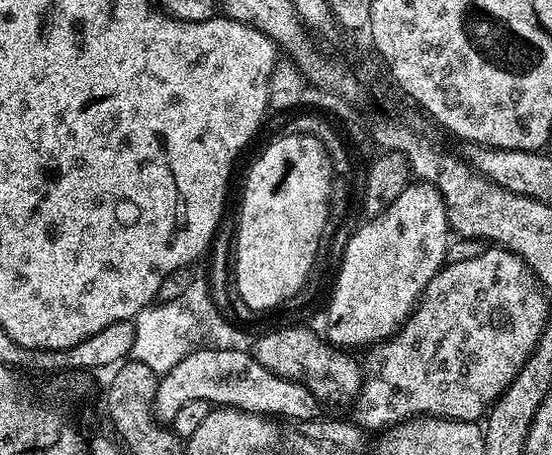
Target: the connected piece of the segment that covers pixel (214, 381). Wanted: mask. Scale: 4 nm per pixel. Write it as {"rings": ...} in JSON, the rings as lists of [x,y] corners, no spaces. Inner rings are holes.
{"rings":[[[211,346],[197,347],[178,366],[163,373],[156,381],[156,415],[161,421],[170,422],[186,402],[205,400],[213,406],[242,408],[247,412],[289,416],[295,422],[313,419],[318,402],[300,384],[275,376],[266,366],[256,361],[252,352],[220,350]]]}

